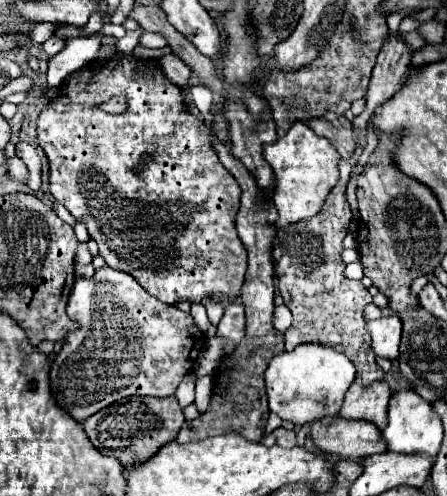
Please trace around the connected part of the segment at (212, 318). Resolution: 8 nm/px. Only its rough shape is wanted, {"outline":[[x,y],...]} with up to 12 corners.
{"outline":[[205,300],[211,324],[219,324],[223,306],[215,300]]}

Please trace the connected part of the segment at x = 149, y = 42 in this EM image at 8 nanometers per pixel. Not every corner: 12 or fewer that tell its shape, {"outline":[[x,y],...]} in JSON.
{"outline":[[143,32],[139,46],[161,50],[165,38],[159,34]]}

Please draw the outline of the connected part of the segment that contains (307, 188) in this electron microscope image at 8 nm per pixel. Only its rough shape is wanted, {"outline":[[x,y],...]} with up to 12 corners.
{"outline":[[307,124],[263,150],[275,228],[315,216],[339,154]]}

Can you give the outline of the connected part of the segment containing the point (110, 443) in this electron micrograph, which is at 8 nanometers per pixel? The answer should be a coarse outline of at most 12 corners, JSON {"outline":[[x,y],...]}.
{"outline":[[131,396],[83,422],[91,444],[143,464],[185,422],[175,396]]}

